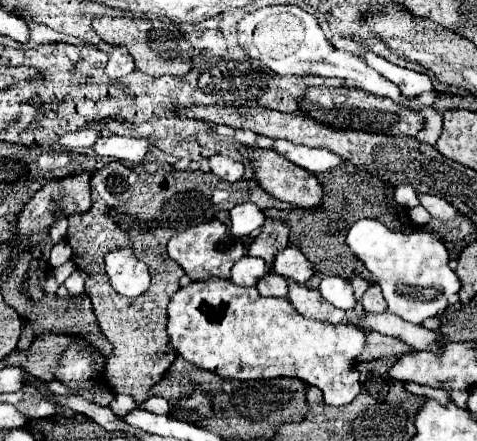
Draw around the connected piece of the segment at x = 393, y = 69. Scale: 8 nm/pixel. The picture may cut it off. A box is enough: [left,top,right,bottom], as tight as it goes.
[361,50,433,98]

